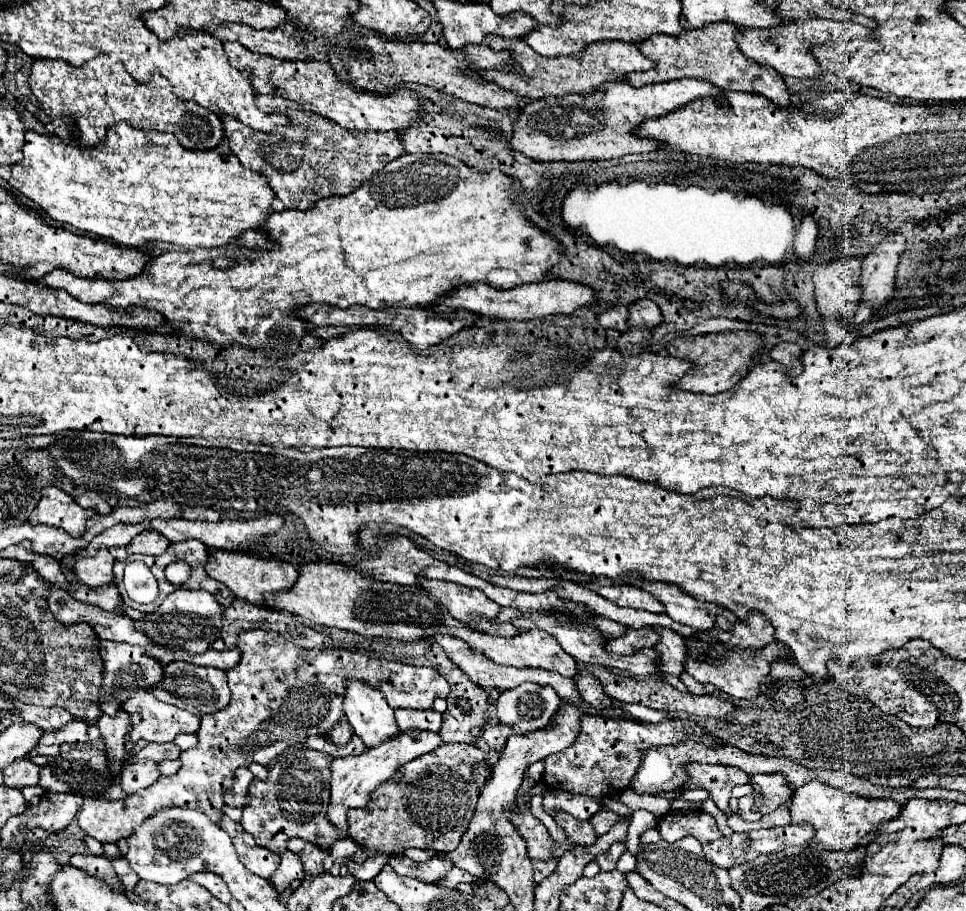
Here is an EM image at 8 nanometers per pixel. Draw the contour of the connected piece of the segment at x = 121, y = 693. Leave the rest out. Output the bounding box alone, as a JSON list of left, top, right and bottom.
[100,642,164,714]

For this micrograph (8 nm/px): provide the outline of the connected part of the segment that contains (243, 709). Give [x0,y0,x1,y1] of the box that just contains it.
[78,630,450,842]

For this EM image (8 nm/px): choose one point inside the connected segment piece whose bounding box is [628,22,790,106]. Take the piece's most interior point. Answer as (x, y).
(710, 52)

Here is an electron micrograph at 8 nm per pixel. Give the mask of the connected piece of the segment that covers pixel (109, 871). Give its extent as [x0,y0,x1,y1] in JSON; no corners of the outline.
[68,854,126,892]

